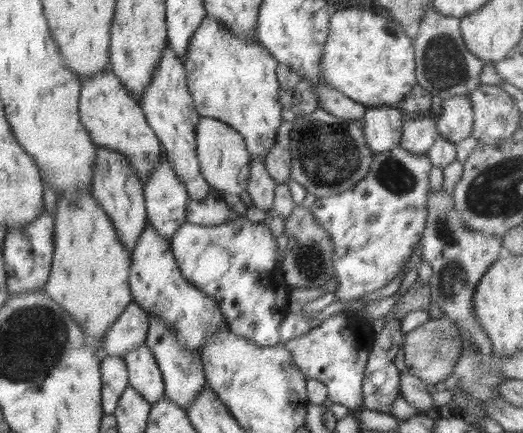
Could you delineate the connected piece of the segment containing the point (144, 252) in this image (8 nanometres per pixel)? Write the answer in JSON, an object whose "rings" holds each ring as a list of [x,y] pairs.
{"rings":[[[148,223],[139,234],[133,248],[129,275],[132,301],[145,310],[148,316],[157,316],[178,334],[178,343],[183,347],[200,353],[204,339],[212,337],[219,329],[227,329],[225,317],[216,301],[191,285],[179,271],[177,260],[171,252],[169,240]]]}

